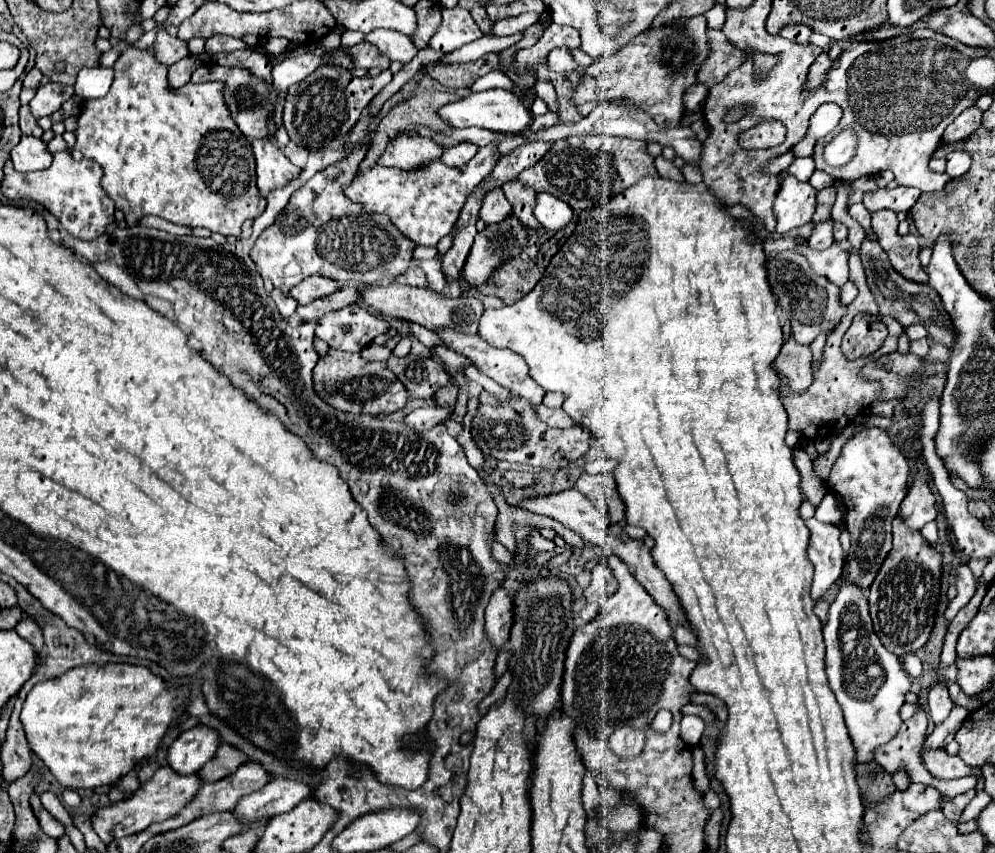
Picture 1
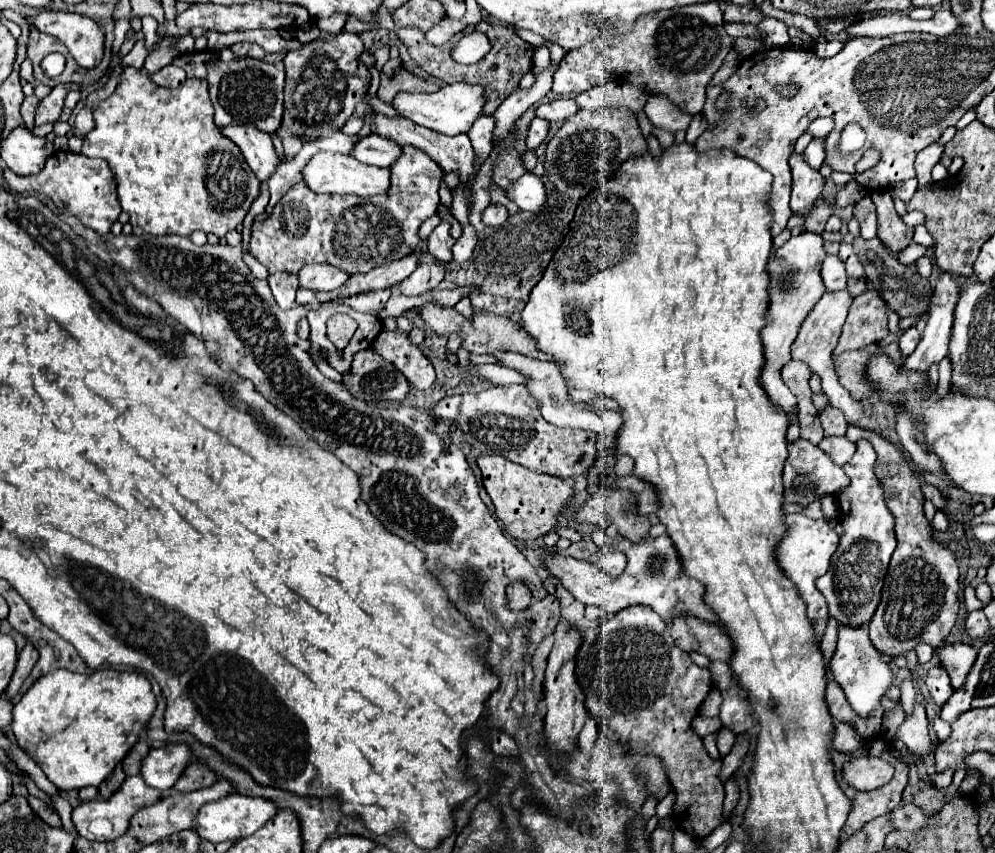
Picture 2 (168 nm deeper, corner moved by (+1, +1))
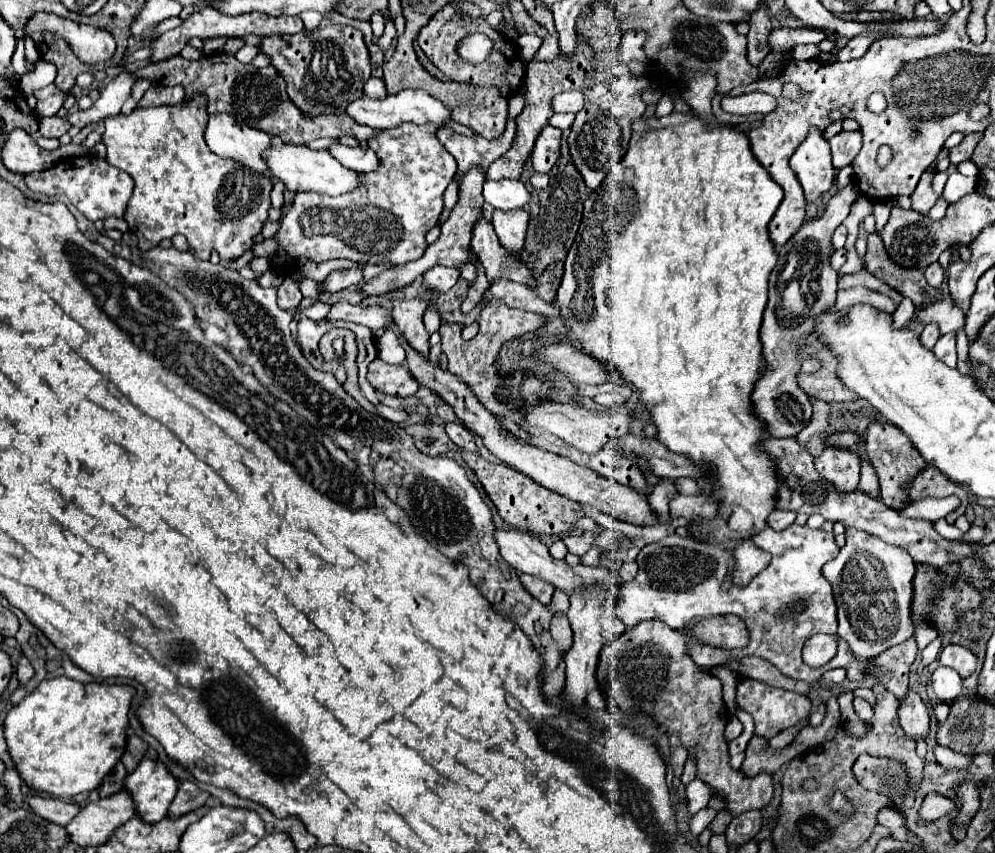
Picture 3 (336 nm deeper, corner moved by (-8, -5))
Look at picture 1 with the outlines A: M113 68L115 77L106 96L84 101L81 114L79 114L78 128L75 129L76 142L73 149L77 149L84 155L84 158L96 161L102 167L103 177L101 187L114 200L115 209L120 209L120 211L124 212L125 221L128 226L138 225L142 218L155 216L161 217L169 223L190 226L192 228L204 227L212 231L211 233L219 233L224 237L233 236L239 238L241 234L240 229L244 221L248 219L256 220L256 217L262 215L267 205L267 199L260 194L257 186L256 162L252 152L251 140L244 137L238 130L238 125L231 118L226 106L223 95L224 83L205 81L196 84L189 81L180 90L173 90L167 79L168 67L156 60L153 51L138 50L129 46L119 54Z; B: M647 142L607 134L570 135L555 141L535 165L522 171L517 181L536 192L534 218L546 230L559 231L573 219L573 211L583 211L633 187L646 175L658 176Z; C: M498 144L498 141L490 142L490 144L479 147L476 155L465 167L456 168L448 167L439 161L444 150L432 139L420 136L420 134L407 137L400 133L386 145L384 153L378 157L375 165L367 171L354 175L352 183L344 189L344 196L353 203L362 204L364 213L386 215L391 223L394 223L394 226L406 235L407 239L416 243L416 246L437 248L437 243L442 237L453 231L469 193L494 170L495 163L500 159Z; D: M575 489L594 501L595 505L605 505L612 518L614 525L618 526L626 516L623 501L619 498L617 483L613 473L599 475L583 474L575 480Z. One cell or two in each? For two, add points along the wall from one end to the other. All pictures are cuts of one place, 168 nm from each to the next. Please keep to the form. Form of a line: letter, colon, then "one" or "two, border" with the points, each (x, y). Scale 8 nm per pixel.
A: one
B: two, border (536, 192), (544, 191), (553, 194), (563, 200), (573, 210)
C: two, border (438, 159), (435, 158), (429, 163), (405, 170), (376, 164)
D: one

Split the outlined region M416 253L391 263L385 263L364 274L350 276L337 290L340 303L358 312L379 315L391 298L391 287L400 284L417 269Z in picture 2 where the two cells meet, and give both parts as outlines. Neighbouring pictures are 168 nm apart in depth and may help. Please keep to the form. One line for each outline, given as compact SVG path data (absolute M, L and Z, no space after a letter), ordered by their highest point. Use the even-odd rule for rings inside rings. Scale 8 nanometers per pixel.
M411 253L406 258L385 263L385 265L364 274L350 276L337 290L337 298L347 299L364 292L390 289L392 286L400 284L417 269L418 259L416 256L416 253Z
M391 289L364 292L347 299L340 300L340 303L351 306L358 312L379 315L385 304L391 298Z

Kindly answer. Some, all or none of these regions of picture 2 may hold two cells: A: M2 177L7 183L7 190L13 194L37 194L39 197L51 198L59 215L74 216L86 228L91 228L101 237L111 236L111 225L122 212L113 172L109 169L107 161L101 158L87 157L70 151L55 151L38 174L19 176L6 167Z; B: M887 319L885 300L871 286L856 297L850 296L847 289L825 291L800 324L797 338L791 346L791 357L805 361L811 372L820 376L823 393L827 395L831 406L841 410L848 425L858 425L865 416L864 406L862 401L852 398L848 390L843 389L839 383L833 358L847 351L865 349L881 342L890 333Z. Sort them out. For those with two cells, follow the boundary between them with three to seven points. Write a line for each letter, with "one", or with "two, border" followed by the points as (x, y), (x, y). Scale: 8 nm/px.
A: one
B: two, border (853, 297), (837, 343), (833, 348), (831, 355), (833, 357)

